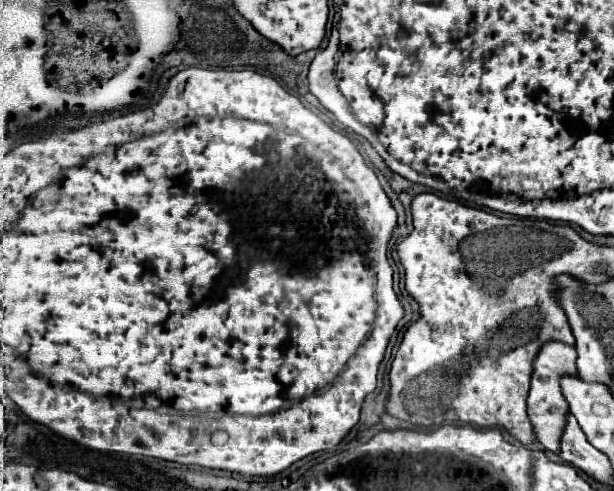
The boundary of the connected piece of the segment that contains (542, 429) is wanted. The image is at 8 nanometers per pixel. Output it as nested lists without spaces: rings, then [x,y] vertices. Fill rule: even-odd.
[[[547,342],[537,354],[535,364],[533,364],[531,390],[527,398],[527,414],[529,414],[529,420],[533,422],[537,440],[543,444],[543,448],[555,454],[559,454],[559,440],[561,440],[561,432],[563,432],[563,426],[569,414],[567,400],[563,398],[563,392],[559,386],[559,378],[563,378],[565,372],[579,376],[577,366],[575,366],[575,348],[569,344],[561,344],[561,342]]]

